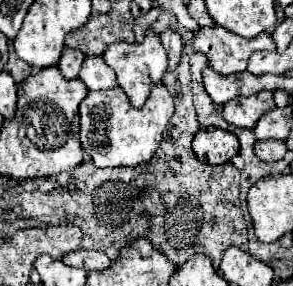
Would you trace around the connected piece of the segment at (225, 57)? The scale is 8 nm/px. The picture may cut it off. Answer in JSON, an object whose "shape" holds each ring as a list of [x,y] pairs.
{"shape":[[[218,25],[212,29],[200,29],[192,39],[192,47],[196,53],[206,55],[210,67],[224,77],[246,71],[248,57],[254,51],[276,51],[276,45],[268,33],[244,39]]]}

